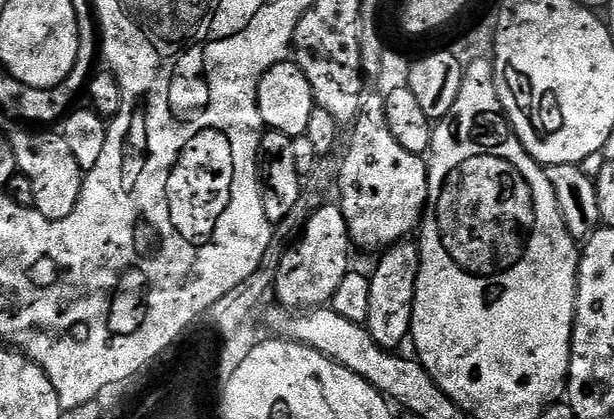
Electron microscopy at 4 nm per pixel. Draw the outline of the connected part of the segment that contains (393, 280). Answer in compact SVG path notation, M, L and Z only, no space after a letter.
M406 239L389 246L380 254L381 257L368 274L371 283L371 300L368 305L371 312L367 314L364 326L368 329L371 339L379 343L381 349L400 350L401 344L410 340L413 331L413 304L417 290L417 276L421 270L421 251L418 242Z

